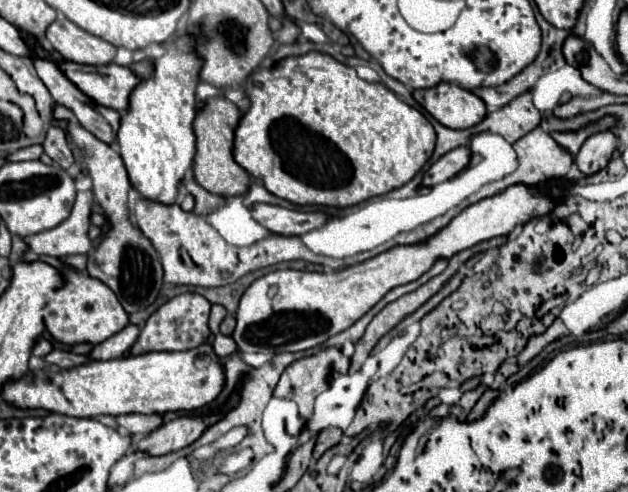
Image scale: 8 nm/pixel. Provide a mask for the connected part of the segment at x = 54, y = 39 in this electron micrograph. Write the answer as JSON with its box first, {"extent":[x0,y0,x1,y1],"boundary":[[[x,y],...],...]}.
{"extent":[46,16,116,66],"boundary":[[[58,16],[46,28],[46,40],[58,50],[66,60],[90,66],[108,64],[114,58],[116,48],[98,36],[88,34],[86,30],[78,28],[64,16]]]}

